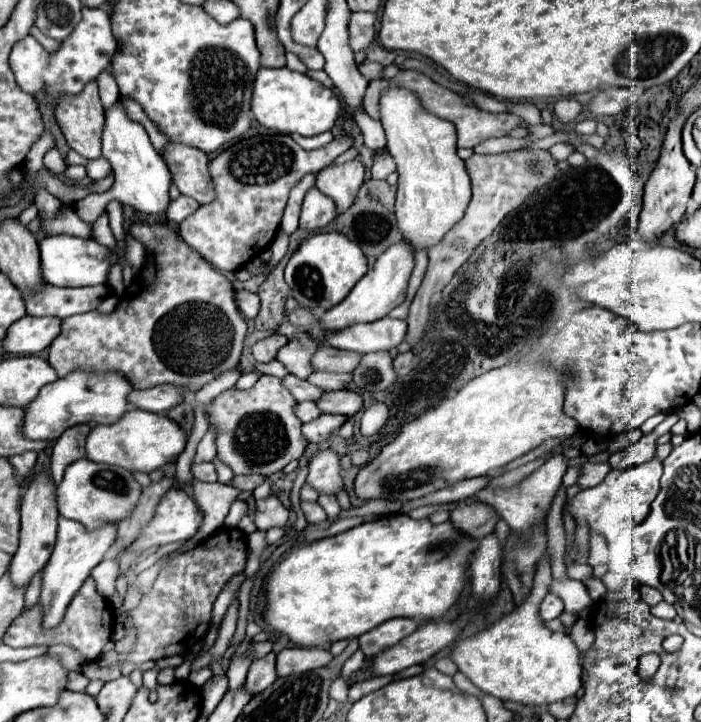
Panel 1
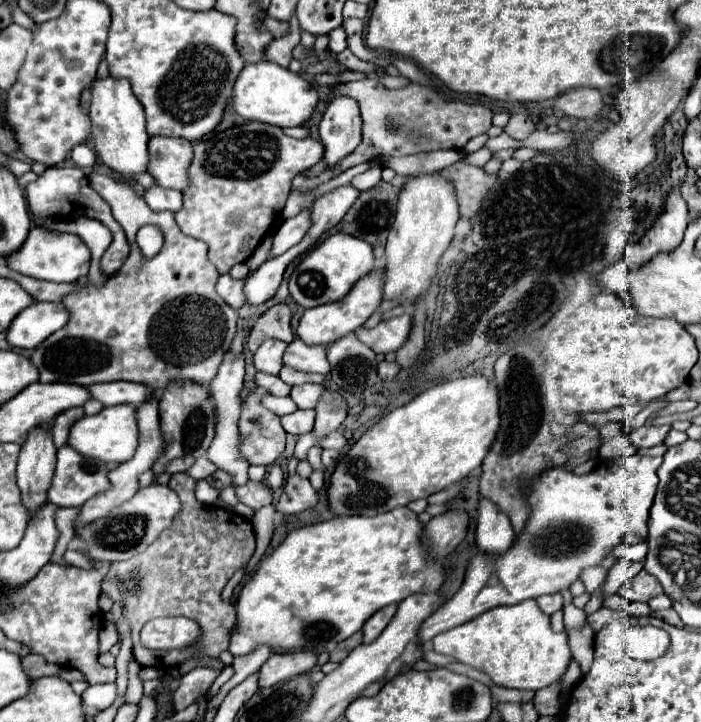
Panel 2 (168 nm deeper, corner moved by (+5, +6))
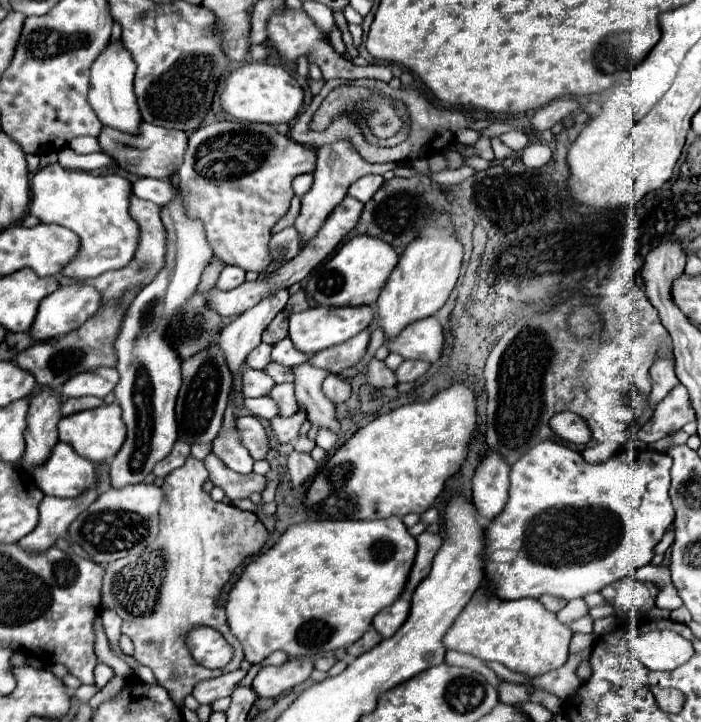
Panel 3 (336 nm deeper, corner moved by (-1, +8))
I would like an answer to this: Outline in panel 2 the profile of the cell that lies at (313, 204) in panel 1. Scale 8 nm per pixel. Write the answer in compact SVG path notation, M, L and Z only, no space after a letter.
M302 210L298 216L284 220L272 236L272 248L268 258L276 258L286 250L290 250L292 246L296 246L308 232L308 226L310 226L310 210Z

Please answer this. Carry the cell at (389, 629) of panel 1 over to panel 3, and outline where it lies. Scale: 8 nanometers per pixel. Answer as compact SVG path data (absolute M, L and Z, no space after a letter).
M400 598L392 606L378 612L372 620L372 626L382 634L382 638L390 638L406 620L408 610L410 610L410 602L406 598Z

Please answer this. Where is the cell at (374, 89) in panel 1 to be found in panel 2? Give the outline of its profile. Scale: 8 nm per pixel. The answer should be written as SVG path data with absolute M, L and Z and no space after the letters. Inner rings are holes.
M358 80L358 82L344 82L334 86L332 98L334 96L350 96L358 102L360 106L360 116L362 116L362 142L360 146L350 155L346 156L334 168L325 168L320 174L320 178L302 178L298 174L292 182L292 190L310 190L338 176L348 168L368 162L374 156L408 156L408 154L418 154L418 152L432 152L432 150L462 150L464 144L478 136L486 134L488 128L492 126L492 112L484 108L482 104L466 104L458 100L444 100L436 90L420 86L420 84L408 84L406 88L400 90L388 90L382 86L380 80ZM392 118L396 126L400 126L400 132L388 132L386 120Z

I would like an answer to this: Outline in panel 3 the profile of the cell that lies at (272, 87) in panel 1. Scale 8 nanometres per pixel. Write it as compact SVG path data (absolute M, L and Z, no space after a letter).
M246 62L226 76L226 88L220 94L220 102L224 112L234 116L236 120L266 124L292 122L304 104L304 90L292 82L298 80L290 76L280 64Z

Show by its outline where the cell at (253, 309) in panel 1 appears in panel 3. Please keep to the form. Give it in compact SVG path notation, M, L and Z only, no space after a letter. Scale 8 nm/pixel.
M226 266L218 278L218 288L220 290L232 290L236 286L240 286L244 282L244 270L242 268L234 268L234 266Z

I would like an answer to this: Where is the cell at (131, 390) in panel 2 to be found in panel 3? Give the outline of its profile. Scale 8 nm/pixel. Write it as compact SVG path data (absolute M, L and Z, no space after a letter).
M96 368L94 372L82 372L82 376L74 376L74 380L68 380L62 386L62 396L96 396L106 398L110 392L114 392L120 376L114 368Z

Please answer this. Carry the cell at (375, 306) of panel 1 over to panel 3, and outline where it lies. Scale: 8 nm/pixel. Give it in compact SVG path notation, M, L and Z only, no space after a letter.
M318 306L308 308L306 312L294 314L290 318L290 340L294 346L306 354L316 354L328 346L342 344L344 340L356 336L362 328L366 328L372 320L372 306L352 306L352 308L338 308L338 306Z

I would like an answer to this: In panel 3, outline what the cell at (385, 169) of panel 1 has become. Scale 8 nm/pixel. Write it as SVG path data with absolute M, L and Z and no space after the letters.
M374 174L362 176L360 180L356 180L356 182L350 186L348 194L354 196L354 198L358 198L360 202L366 202L366 200L370 200L370 196L374 196L374 192L382 186L382 182L384 182L382 176L374 176Z

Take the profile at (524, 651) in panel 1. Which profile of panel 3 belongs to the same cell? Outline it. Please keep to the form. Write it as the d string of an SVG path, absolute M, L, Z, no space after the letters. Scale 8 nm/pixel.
M470 600L464 612L444 634L442 644L446 646L446 650L472 654L484 662L496 660L512 672L520 672L526 676L542 676L564 666L564 662L568 660L570 638L572 630L566 624L558 622L554 612L542 608L540 600Z

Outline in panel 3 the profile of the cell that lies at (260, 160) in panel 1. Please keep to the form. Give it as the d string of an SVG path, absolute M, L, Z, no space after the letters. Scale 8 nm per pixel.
M214 122L192 132L188 138L188 150L184 162L178 170L180 194L186 208L186 216L200 220L204 224L206 240L224 264L240 266L244 270L262 272L270 264L268 242L270 228L286 214L290 200L294 198L292 180L298 174L314 172L316 152L308 146L296 144L290 136L280 134L270 124L256 122Z

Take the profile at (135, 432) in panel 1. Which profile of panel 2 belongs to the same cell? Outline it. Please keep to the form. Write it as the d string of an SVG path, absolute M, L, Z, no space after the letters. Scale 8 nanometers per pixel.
M132 404L108 406L108 408L102 408L102 412L94 416L84 416L72 426L68 434L68 444L76 452L88 458L114 462L114 464L130 460L132 454L136 452L136 442L138 442L138 426L136 426L136 408Z

